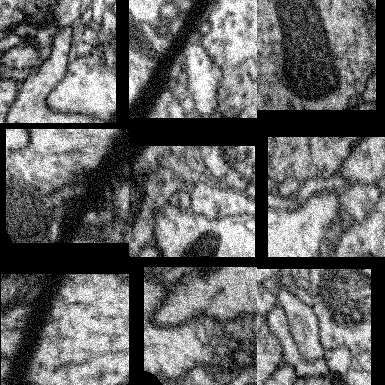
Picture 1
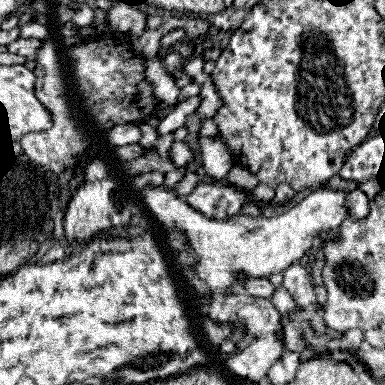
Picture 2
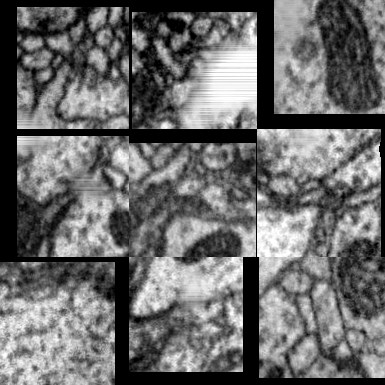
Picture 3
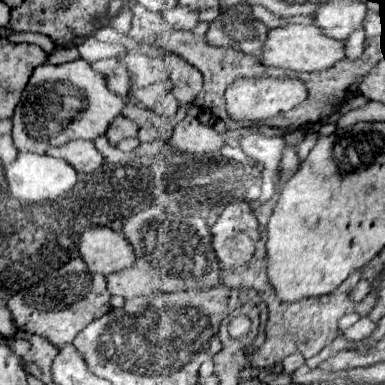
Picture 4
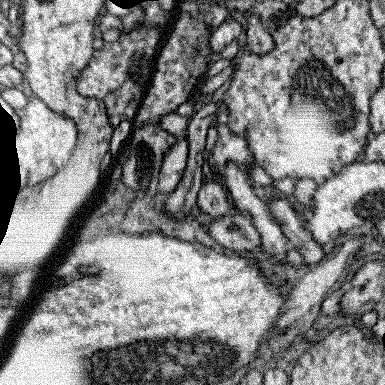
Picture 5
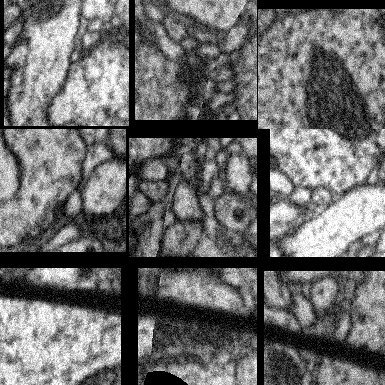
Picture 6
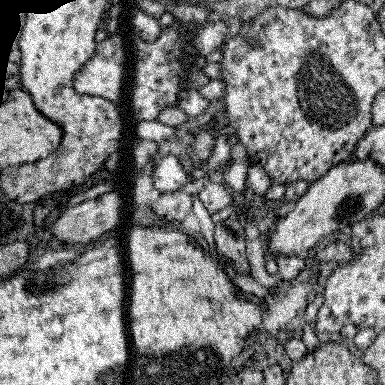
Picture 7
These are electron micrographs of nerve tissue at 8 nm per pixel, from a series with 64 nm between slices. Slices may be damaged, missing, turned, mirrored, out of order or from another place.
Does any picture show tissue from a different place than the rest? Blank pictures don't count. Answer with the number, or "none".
4

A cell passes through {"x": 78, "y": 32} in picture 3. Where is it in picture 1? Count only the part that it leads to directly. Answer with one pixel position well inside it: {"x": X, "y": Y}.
{"x": 69, "y": 10}

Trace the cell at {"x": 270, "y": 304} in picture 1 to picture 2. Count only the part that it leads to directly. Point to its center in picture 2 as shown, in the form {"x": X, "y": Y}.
{"x": 260, "y": 288}

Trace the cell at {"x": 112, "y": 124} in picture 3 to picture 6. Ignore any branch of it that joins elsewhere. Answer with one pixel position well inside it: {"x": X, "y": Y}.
{"x": 97, "y": 155}

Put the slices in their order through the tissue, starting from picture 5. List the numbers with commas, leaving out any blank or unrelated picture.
5, 7, 6, 2, 1, 3

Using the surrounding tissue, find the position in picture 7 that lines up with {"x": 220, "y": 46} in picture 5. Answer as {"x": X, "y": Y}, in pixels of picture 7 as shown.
{"x": 210, "y": 47}

